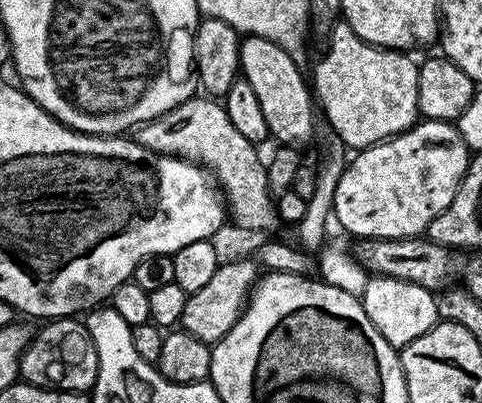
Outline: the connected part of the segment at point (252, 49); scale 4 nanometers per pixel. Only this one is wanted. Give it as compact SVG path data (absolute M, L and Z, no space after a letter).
M257 35L247 36L240 45L240 70L242 78L248 82L250 89L254 89L258 97L258 105L262 105L262 117L266 117L268 134L280 145L301 145L312 135L312 107L314 111L314 97L309 84L300 76L301 68L274 41L266 41Z

